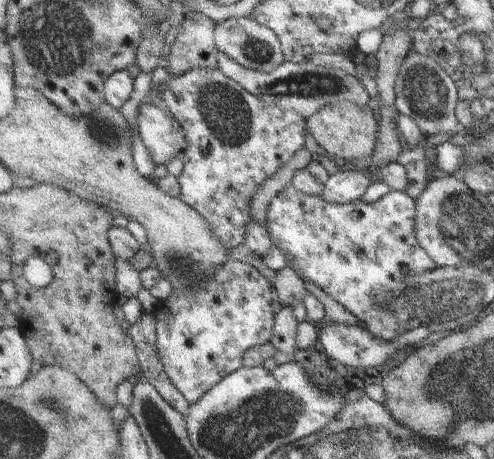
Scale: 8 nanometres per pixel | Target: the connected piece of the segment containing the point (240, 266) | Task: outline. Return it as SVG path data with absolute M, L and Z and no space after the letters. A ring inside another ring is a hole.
M231 260L229 264L225 264L225 268L217 268L211 276L207 277L205 282L201 282L199 286L192 285L191 288L183 289L178 286L173 287L171 294L164 300L159 301L157 308L154 311L154 316L157 318L157 350L163 366L167 374L170 376L174 386L177 386L181 390L184 397L189 400L189 404L195 404L199 402L203 396L207 395L213 387L216 387L217 384L221 382L229 374L238 371L240 368L243 368L243 354L253 348L253 346L261 346L271 342L273 340L273 332L276 331L276 314L273 312L273 300L276 298L276 291L274 285L253 266L243 263L236 260Z

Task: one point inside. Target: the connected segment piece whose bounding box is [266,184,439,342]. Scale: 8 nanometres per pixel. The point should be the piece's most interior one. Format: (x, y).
(361, 254)

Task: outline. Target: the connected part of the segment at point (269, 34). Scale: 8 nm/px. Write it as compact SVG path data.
M235 17L217 23L215 42L220 52L225 52L235 62L248 69L259 72L275 72L286 61L282 42L277 33L259 24L255 19Z

